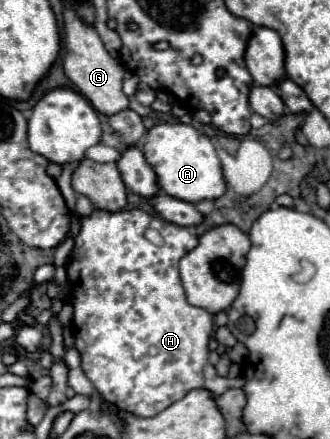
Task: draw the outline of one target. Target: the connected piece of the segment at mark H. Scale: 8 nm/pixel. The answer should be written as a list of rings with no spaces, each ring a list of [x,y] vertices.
[[[94,209],[92,215],[84,217],[80,215],[80,231],[74,237],[74,249],[70,255],[70,263],[66,265],[68,271],[68,287],[70,287],[70,295],[72,295],[72,307],[74,307],[74,321],[72,327],[76,327],[76,335],[74,335],[74,345],[82,355],[82,369],[86,373],[86,377],[92,381],[94,389],[102,395],[102,399],[116,403],[122,411],[126,409],[128,413],[134,413],[138,417],[154,417],[156,413],[164,411],[168,405],[176,403],[178,399],[182,399],[186,393],[194,391],[194,389],[208,389],[214,393],[214,397],[220,397],[228,387],[242,387],[244,379],[228,379],[228,377],[218,377],[216,369],[208,363],[208,341],[214,329],[214,315],[208,313],[206,309],[194,307],[186,301],[186,293],[180,281],[180,273],[178,273],[178,261],[192,251],[198,245],[198,237],[192,235],[190,231],[186,231],[186,227],[168,223],[156,215],[144,213],[140,209],[132,209],[132,211],[102,211],[102,209]]]

